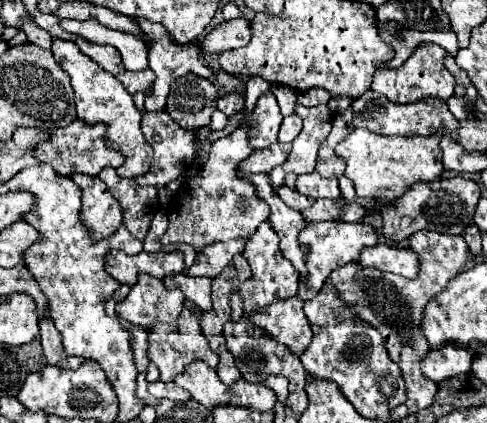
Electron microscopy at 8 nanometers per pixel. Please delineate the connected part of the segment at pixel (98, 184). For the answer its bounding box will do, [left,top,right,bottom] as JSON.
[71,174,123,240]

